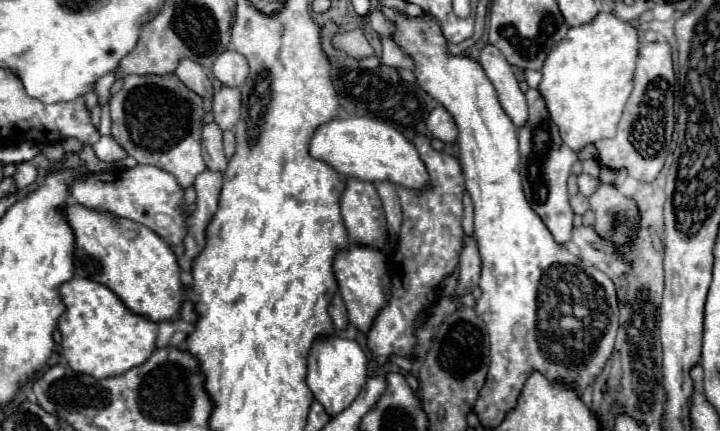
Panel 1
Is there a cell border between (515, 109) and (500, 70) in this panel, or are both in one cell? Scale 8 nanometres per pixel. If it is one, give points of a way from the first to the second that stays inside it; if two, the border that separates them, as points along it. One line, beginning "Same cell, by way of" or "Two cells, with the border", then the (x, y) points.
Same cell, by way of (512, 90)

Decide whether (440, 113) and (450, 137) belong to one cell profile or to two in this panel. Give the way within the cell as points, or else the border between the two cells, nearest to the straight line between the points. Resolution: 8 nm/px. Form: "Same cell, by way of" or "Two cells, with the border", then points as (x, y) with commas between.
Same cell, by way of (433, 124), (438, 130)

